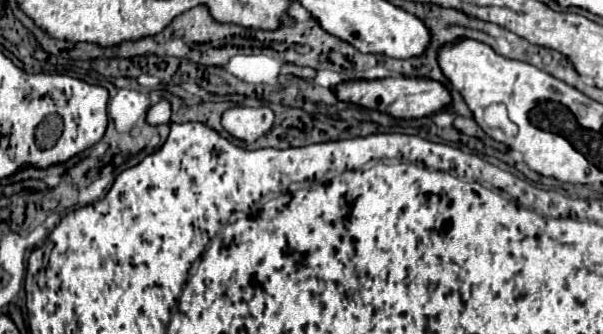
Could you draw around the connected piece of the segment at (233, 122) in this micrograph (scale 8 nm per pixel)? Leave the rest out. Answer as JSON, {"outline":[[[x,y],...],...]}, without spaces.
{"outline":[[[231,107],[223,113],[223,129],[241,141],[253,143],[273,125],[273,111],[263,107]]]}

